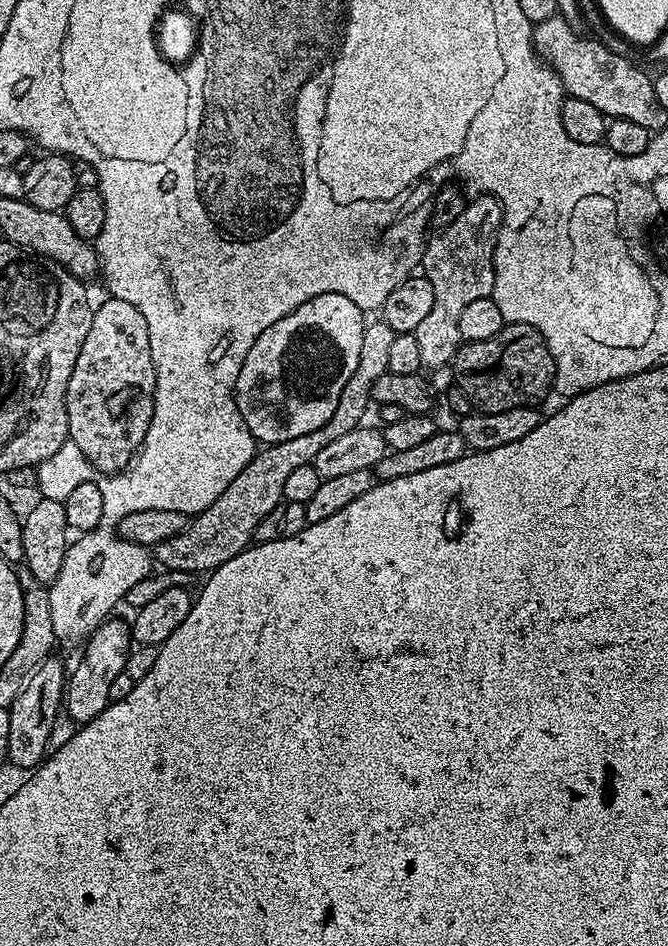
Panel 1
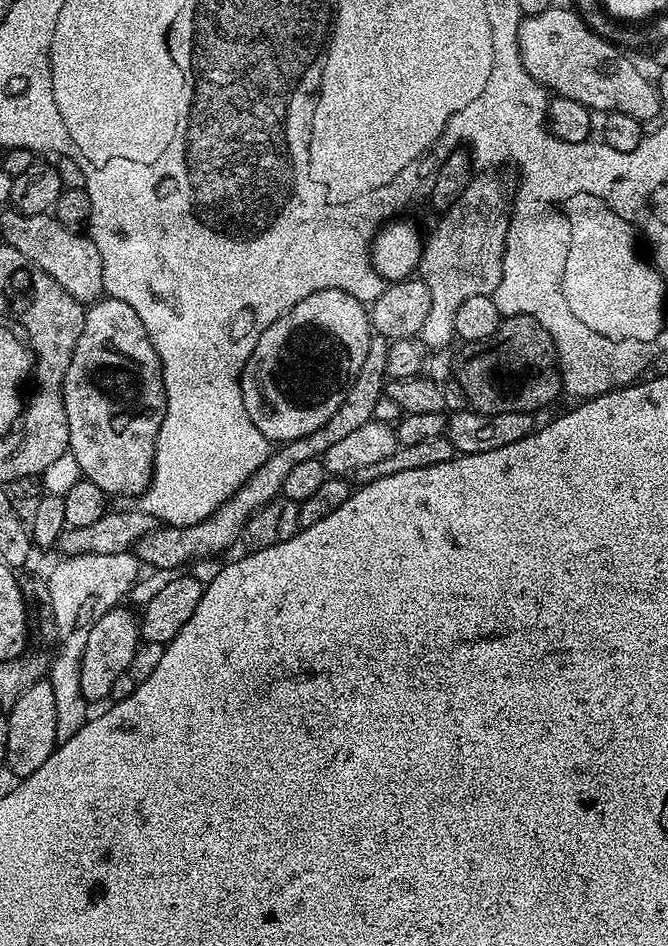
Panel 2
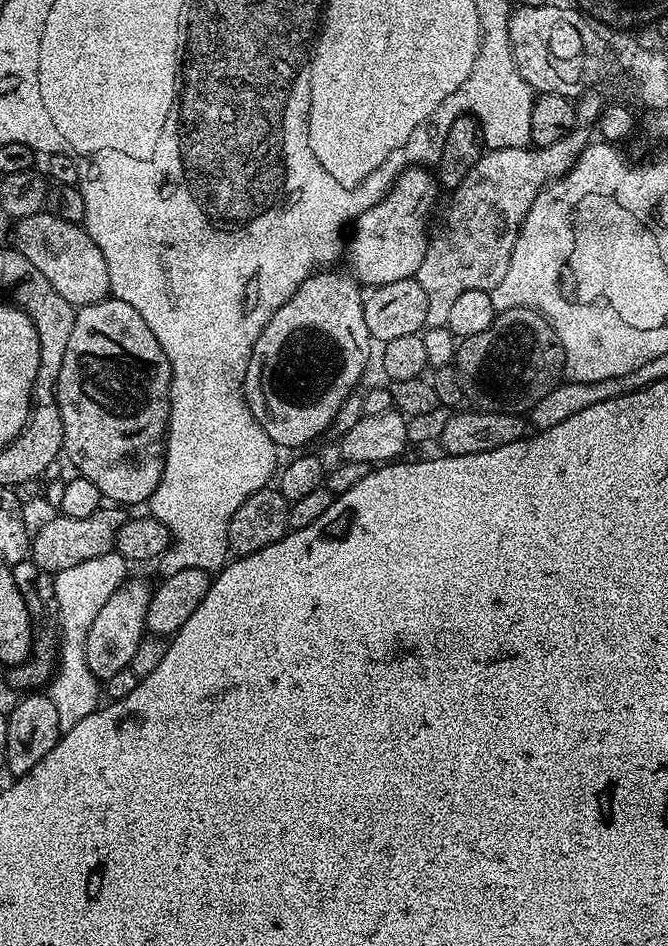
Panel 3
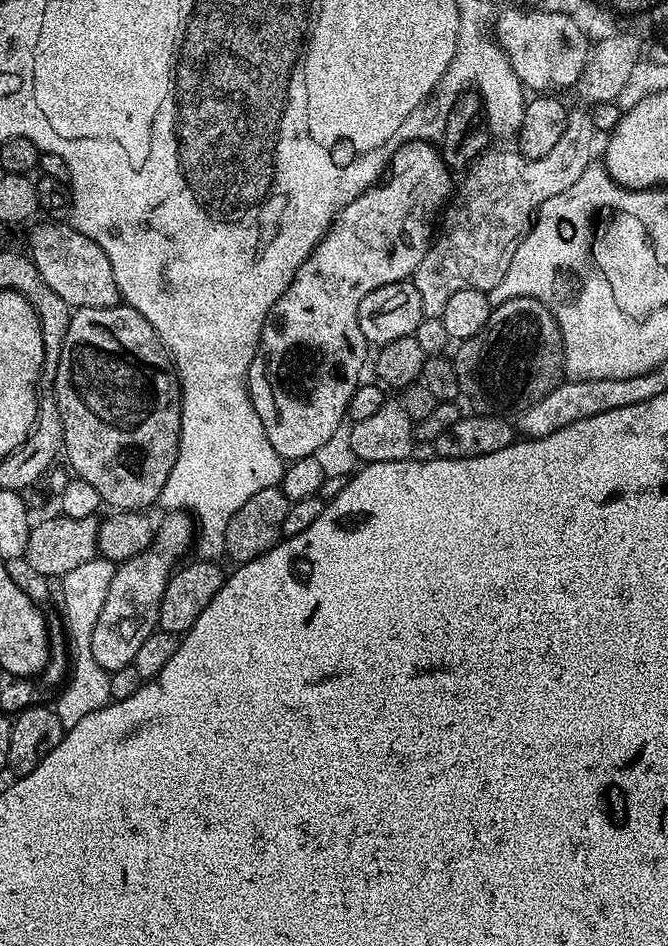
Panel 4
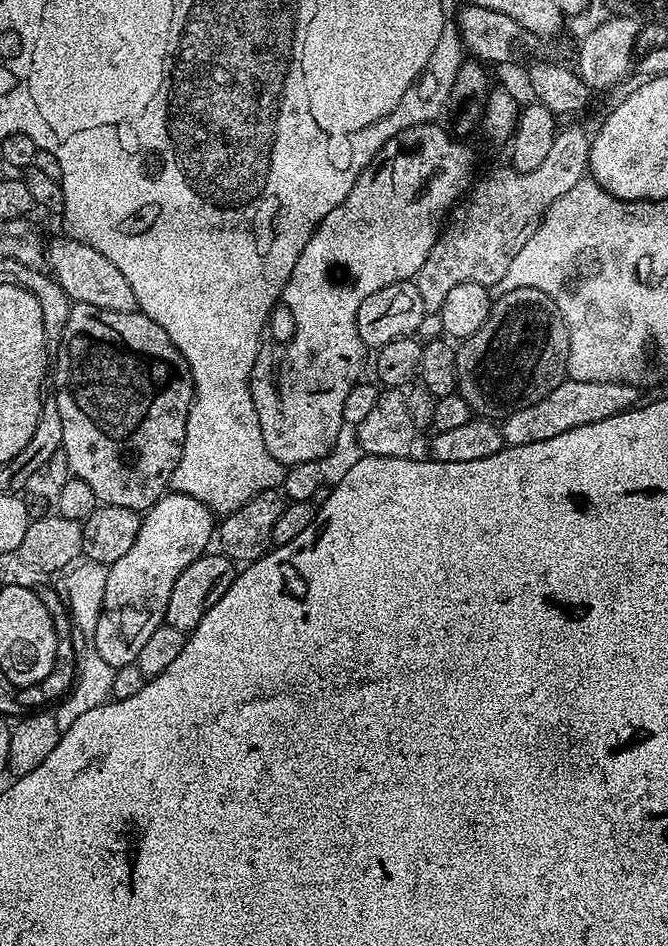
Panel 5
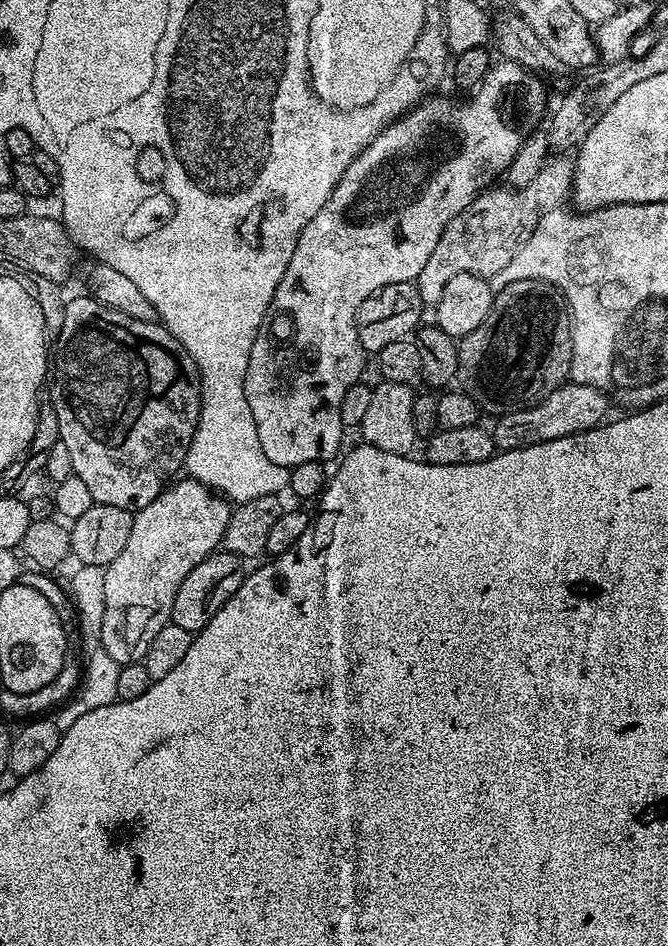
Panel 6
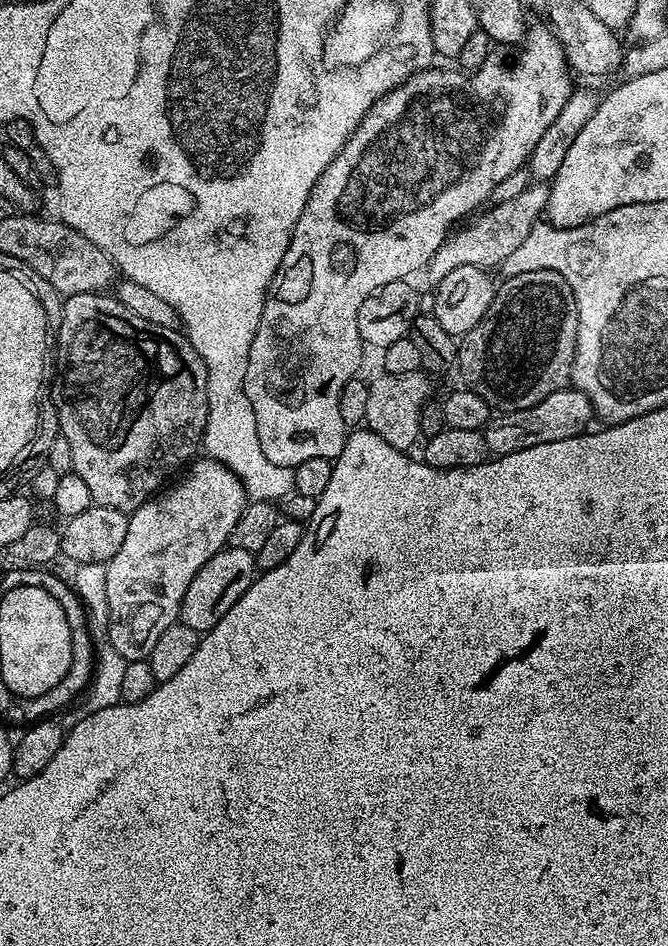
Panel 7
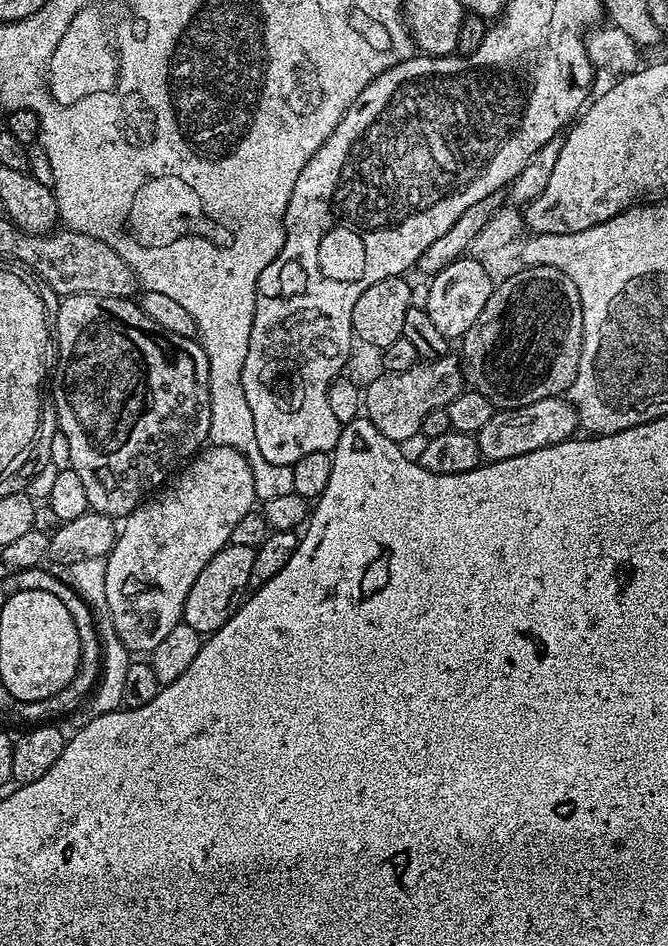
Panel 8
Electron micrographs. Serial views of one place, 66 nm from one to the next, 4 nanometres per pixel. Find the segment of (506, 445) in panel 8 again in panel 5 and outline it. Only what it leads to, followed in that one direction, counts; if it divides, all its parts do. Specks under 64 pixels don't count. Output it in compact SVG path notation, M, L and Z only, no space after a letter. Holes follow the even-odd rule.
M566 378L542 402L534 402L534 406L526 406L522 410L514 410L514 414L503 417L500 432L504 435L505 445L526 446L530 442L546 442L546 438L554 438L557 434L566 434L566 430L574 430L574 426L590 426L590 422L602 422L602 418L610 418L619 412L637 407L642 400L641 389L633 384L618 382L582 382Z

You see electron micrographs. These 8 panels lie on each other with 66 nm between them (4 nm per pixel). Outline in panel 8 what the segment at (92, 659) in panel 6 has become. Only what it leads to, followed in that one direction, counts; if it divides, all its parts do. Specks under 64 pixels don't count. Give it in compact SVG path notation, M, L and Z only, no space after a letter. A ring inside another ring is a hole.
M103 559L87 560L86 562L74 562L70 565L70 583L72 589L86 602L86 606L96 619L96 632L100 636L100 650L102 653L102 667L100 678L94 691L85 699L80 707L68 713L59 721L60 732L67 738L78 734L86 722L94 722L94 718L102 718L102 714L110 714L117 711L122 705L122 689L125 684L126 670L130 663L130 653L122 646L114 630L114 622L110 618L110 610L106 606L106 563Z

